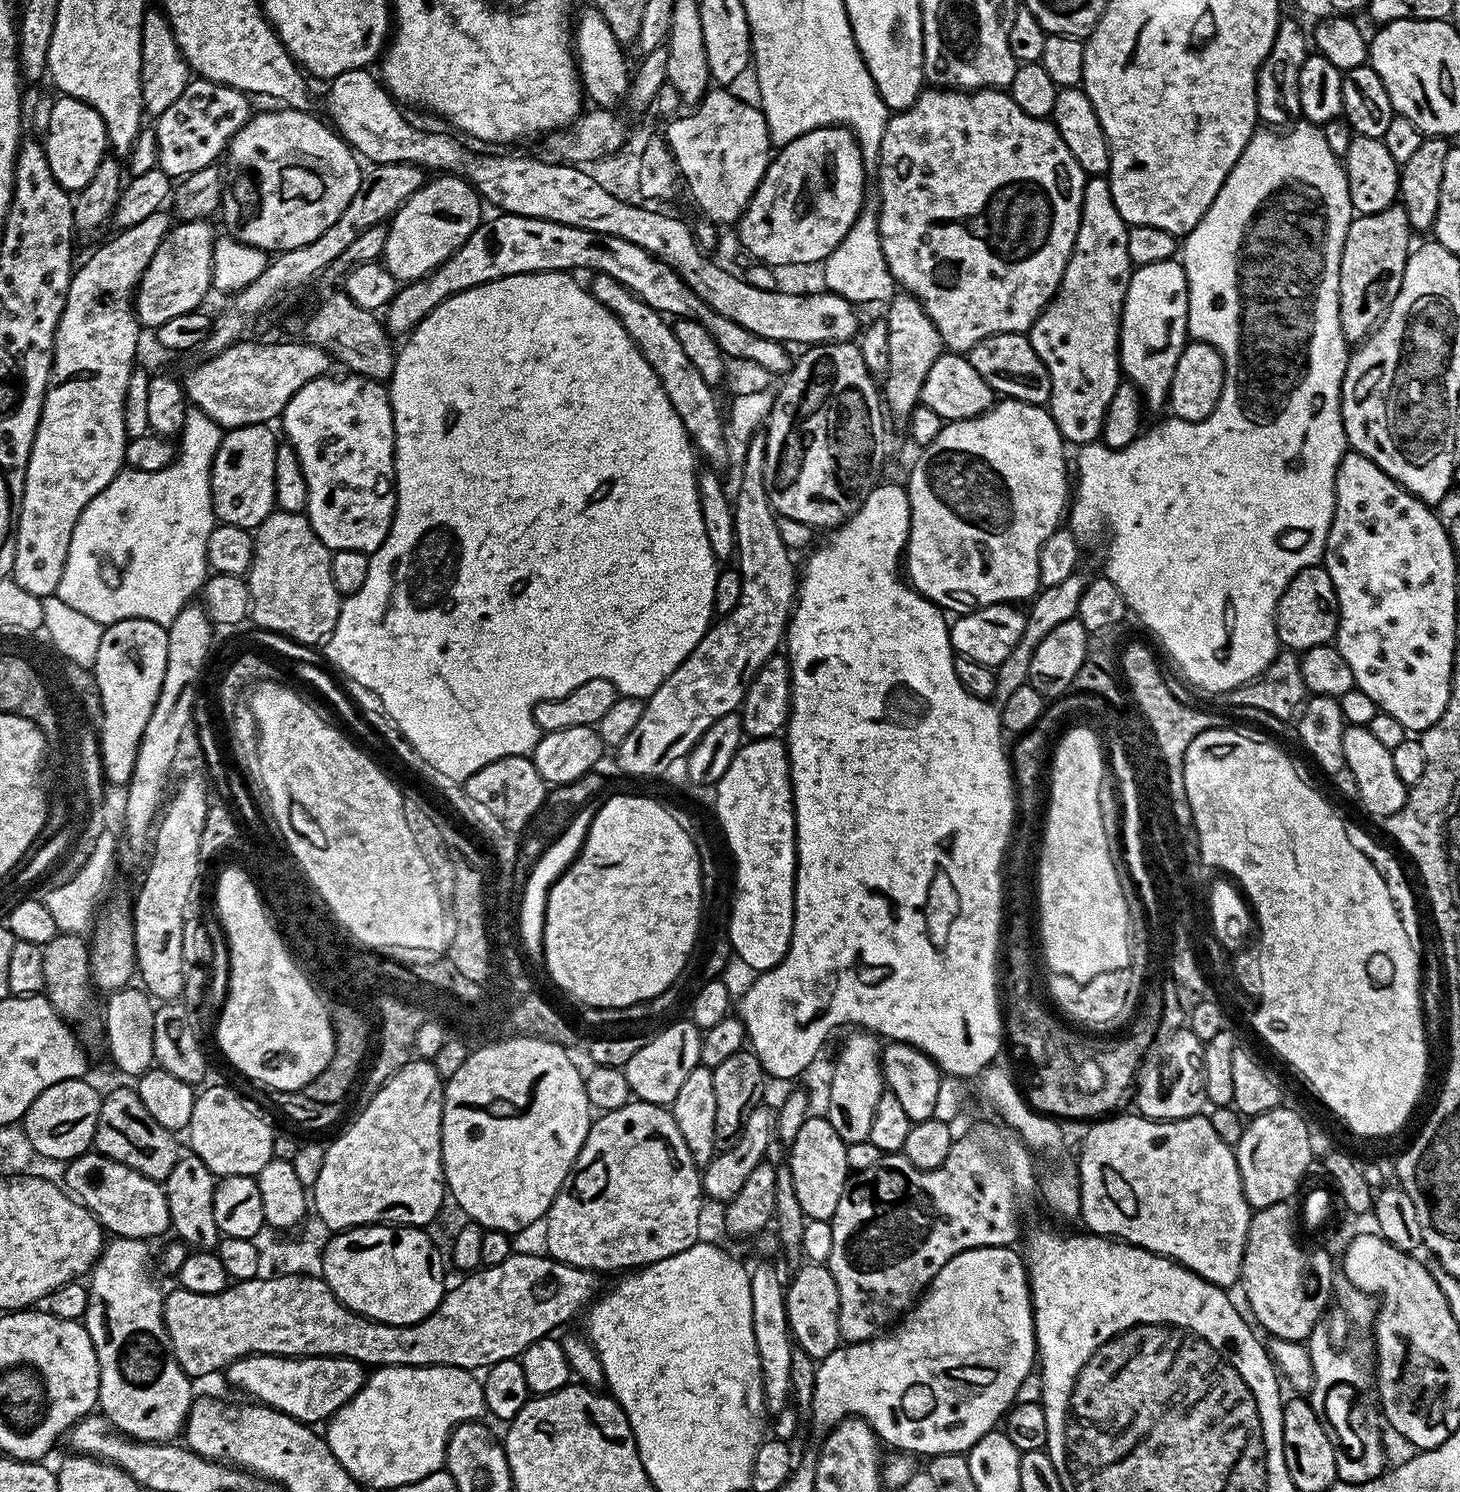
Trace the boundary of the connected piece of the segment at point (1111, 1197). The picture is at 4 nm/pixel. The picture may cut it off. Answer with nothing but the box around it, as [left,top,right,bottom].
[1078,1114,1252,1290]

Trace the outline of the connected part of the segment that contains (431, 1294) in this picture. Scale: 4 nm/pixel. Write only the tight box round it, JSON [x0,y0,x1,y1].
[322,1224,446,1324]

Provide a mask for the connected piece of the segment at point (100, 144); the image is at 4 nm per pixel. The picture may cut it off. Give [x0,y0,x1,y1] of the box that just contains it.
[42,95,110,194]

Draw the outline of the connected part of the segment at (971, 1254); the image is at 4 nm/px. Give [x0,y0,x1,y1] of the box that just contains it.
[810,1246,1038,1458]

